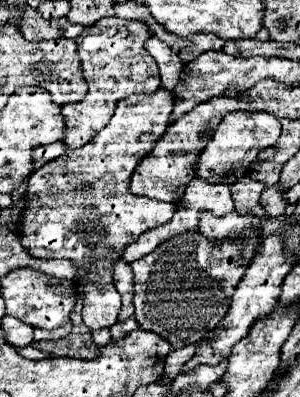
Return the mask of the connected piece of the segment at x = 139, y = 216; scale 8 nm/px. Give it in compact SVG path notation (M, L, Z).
M159 88L157 94L137 94L121 100L109 126L101 130L89 144L77 150L69 150L53 162L47 162L29 178L25 192L21 194L21 224L19 236L25 250L39 260L73 260L77 264L77 288L83 294L83 322L91 330L111 328L117 322L121 308L121 296L113 284L113 264L121 260L125 246L133 244L143 232L167 224L176 207L159 200L141 198L129 192L131 174L145 156L153 150L153 144L165 134L169 116L173 110L173 94Z

